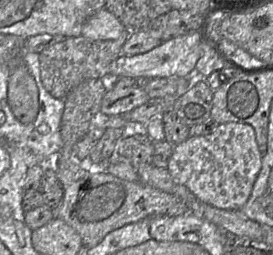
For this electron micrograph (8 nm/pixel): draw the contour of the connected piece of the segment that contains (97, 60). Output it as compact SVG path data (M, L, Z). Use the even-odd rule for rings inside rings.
M128 31L116 40L92 40L79 35L66 38L45 49L39 54L40 77L44 88L54 98L65 99L84 81L108 78L111 65L121 56L121 48L128 37Z

